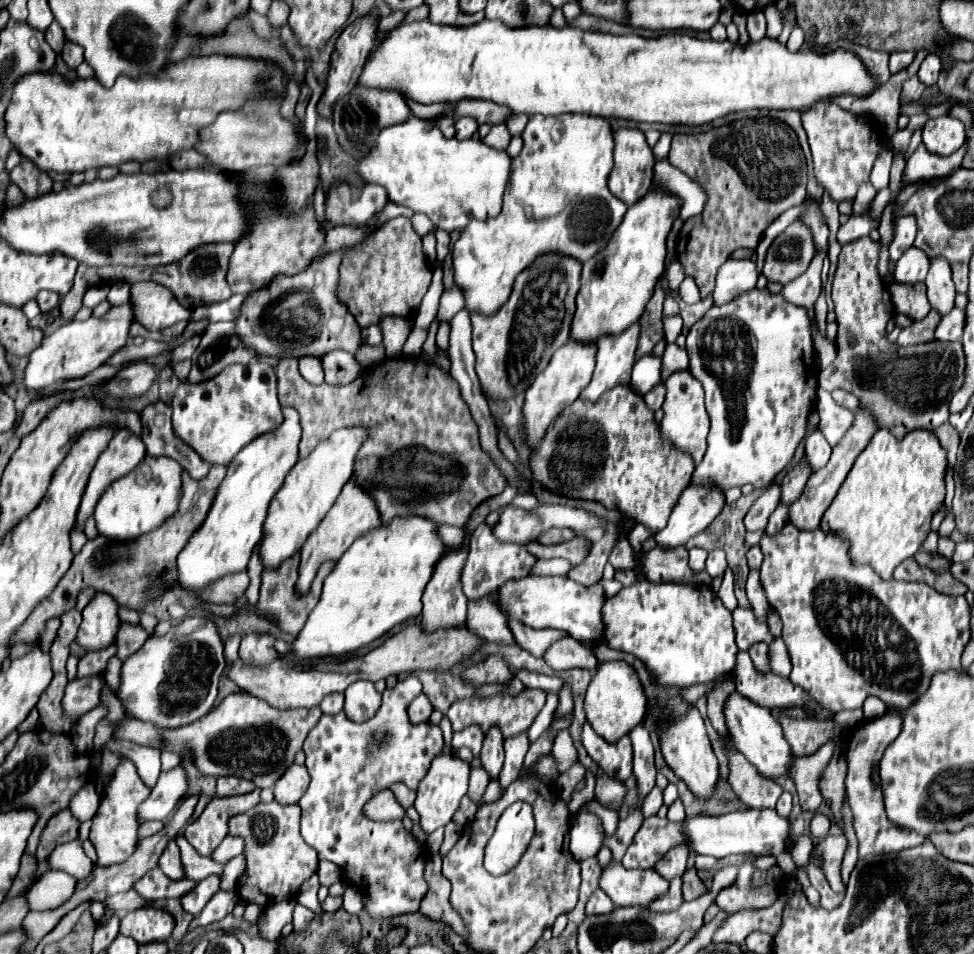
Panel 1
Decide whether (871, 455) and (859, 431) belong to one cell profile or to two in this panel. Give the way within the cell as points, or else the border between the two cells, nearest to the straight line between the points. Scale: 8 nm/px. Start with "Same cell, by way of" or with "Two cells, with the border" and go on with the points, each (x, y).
Two cells, with the border (836, 497), (856, 458), (870, 443), (872, 436), (878, 431), (879, 427)

